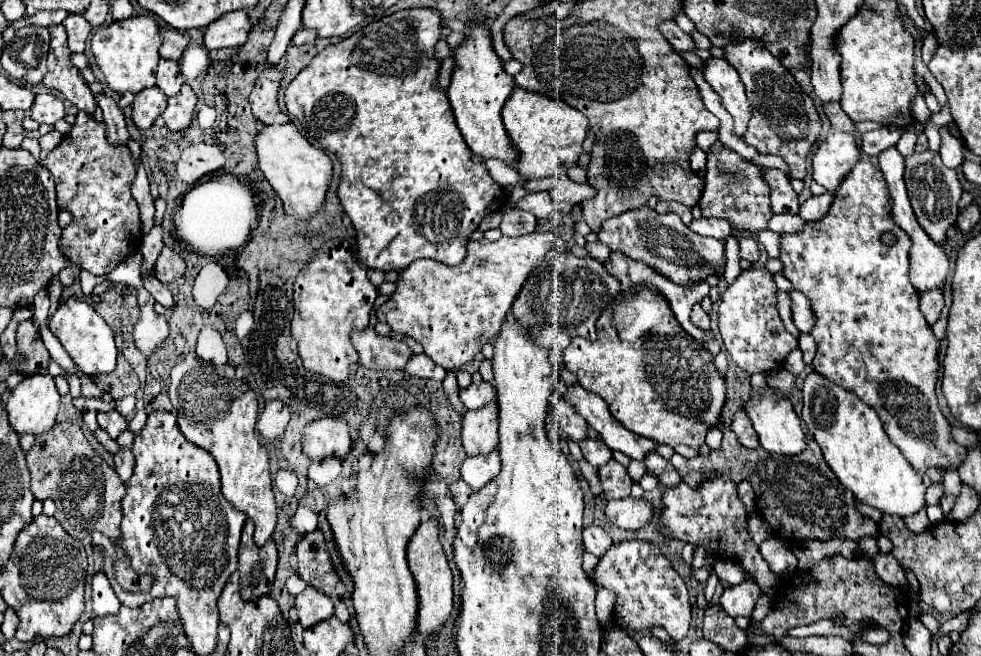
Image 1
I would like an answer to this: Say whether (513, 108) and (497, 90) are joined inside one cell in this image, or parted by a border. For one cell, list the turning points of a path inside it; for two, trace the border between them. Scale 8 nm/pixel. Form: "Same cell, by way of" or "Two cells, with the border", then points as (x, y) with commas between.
Two cells, with the border (513, 163), (517, 162), (518, 152), (516, 148), (513, 148), (512, 140), (509, 140), (501, 112), (506, 99), (510, 97), (512, 91), (517, 86)

